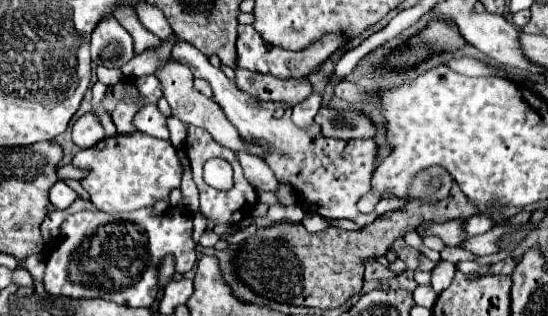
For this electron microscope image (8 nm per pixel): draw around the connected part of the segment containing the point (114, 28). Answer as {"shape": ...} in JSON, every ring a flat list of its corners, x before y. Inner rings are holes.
{"shape":[[109,16,99,24,91,36,91,58,99,66,121,68,135,56,129,32]]}

